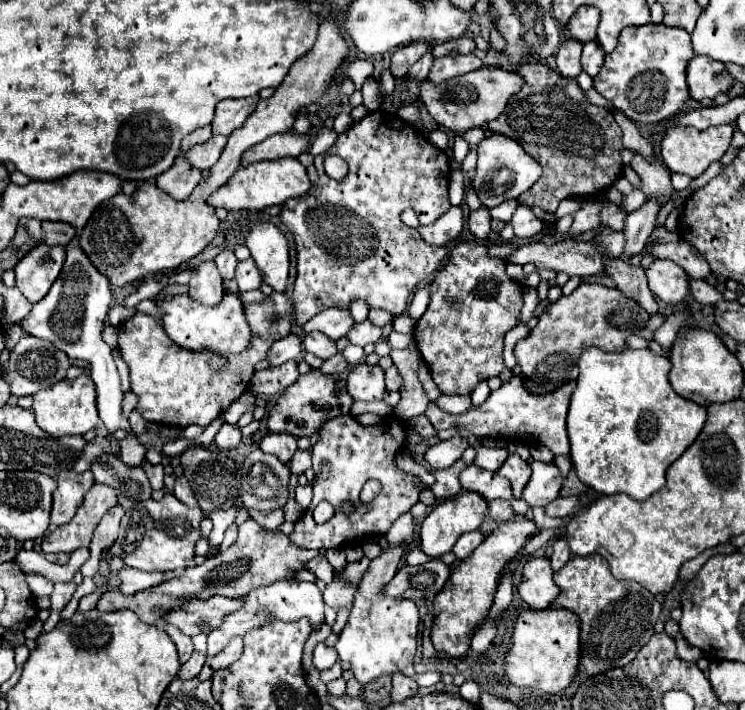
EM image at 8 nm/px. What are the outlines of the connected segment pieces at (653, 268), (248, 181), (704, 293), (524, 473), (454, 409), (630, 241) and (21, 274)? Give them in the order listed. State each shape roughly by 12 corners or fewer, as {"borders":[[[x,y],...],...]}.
{"borders":[[[674,261],[646,267],[650,291],[676,305],[688,295],[688,275]],[[298,159],[258,161],[218,187],[208,205],[262,211],[310,191]],[[690,277],[696,301],[714,305],[724,299],[720,291],[702,279]],[[518,455],[506,459],[498,473],[512,483],[514,499],[530,481],[530,467]],[[440,395],[442,411],[460,415],[472,407],[468,395]],[[648,199],[628,213],[626,255],[642,253],[654,231],[660,207]],[[36,245],[14,267],[16,287],[40,301],[66,259],[62,245]]]}

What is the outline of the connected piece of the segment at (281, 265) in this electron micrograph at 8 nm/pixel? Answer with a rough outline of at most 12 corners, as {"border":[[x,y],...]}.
{"border":[[258,223],[246,247],[276,292],[289,277],[289,245],[272,223]]}

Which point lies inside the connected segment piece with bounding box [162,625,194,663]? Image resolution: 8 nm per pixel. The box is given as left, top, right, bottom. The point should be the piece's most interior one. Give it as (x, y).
(183, 644)

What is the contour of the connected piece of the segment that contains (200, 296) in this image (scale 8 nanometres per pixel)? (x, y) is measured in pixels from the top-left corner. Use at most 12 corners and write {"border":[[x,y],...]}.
{"border":[[204,261],[190,281],[190,297],[204,305],[222,299],[222,277]]}

